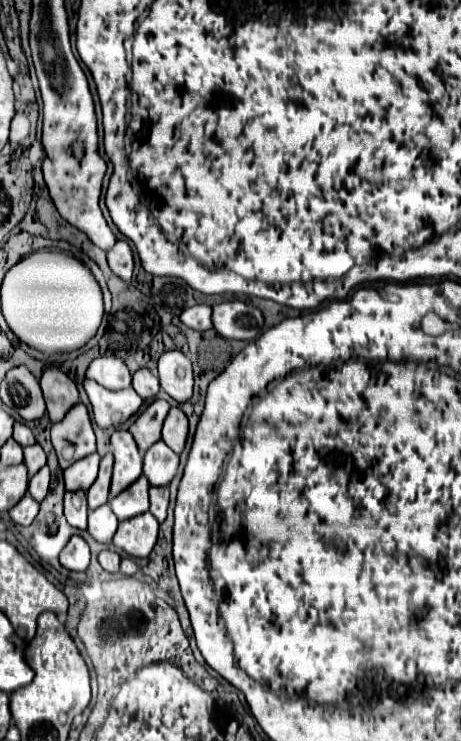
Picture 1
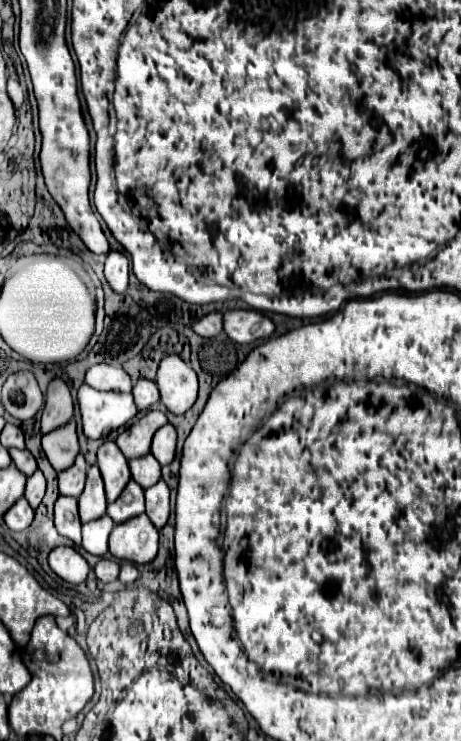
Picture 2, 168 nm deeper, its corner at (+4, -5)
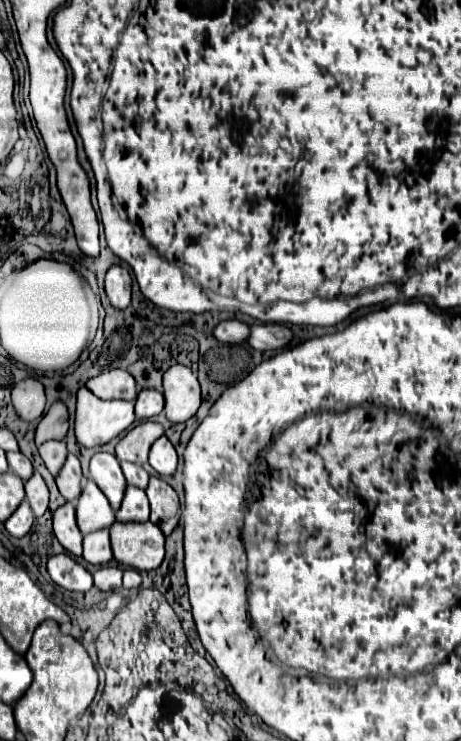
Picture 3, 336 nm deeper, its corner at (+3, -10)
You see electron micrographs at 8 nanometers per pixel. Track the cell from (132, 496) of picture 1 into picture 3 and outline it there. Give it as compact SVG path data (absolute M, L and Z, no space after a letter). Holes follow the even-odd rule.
M127 487L121 509L115 513L117 521L147 521L149 519L149 501L143 489Z

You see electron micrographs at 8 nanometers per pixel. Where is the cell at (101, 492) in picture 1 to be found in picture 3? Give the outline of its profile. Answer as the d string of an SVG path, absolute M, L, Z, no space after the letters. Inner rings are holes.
M91 479L85 481L83 493L77 499L75 509L77 509L77 525L83 535L103 529L103 527L111 527L111 523L115 521L115 513L109 501L105 499L97 483L93 483Z

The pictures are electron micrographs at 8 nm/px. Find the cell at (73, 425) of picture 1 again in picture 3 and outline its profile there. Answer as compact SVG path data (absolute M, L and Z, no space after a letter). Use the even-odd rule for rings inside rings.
M49 441L49 443L43 443L39 447L39 455L45 461L45 467L55 477L61 471L65 459L67 459L67 445L65 445L65 441Z

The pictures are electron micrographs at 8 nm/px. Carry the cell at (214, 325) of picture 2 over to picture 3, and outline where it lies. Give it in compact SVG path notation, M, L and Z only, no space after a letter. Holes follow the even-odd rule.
M237 319L221 321L213 331L213 337L221 343L241 343L245 341L247 335L249 335L249 327Z

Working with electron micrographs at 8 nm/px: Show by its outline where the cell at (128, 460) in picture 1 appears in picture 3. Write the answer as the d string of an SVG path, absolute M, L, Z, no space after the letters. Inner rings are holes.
M103 451L95 453L91 459L91 479L105 493L113 511L117 511L123 501L125 487L127 487L117 457L111 453L103 453Z

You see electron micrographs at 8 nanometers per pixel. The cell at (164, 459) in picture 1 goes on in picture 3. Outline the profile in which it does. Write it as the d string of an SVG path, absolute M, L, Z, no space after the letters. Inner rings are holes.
M121 463L121 469L123 469L123 475L127 479L129 485L135 485L139 489L145 489L147 483L149 483L149 475L147 471L141 467L141 465L133 465L133 463Z

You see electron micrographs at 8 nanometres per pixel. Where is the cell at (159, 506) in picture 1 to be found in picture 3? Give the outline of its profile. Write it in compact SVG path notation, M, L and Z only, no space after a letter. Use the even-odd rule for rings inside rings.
M151 477L145 493L151 503L151 521L159 525L165 535L169 535L181 517L181 505L177 493L173 491L171 485L167 485L159 477Z

